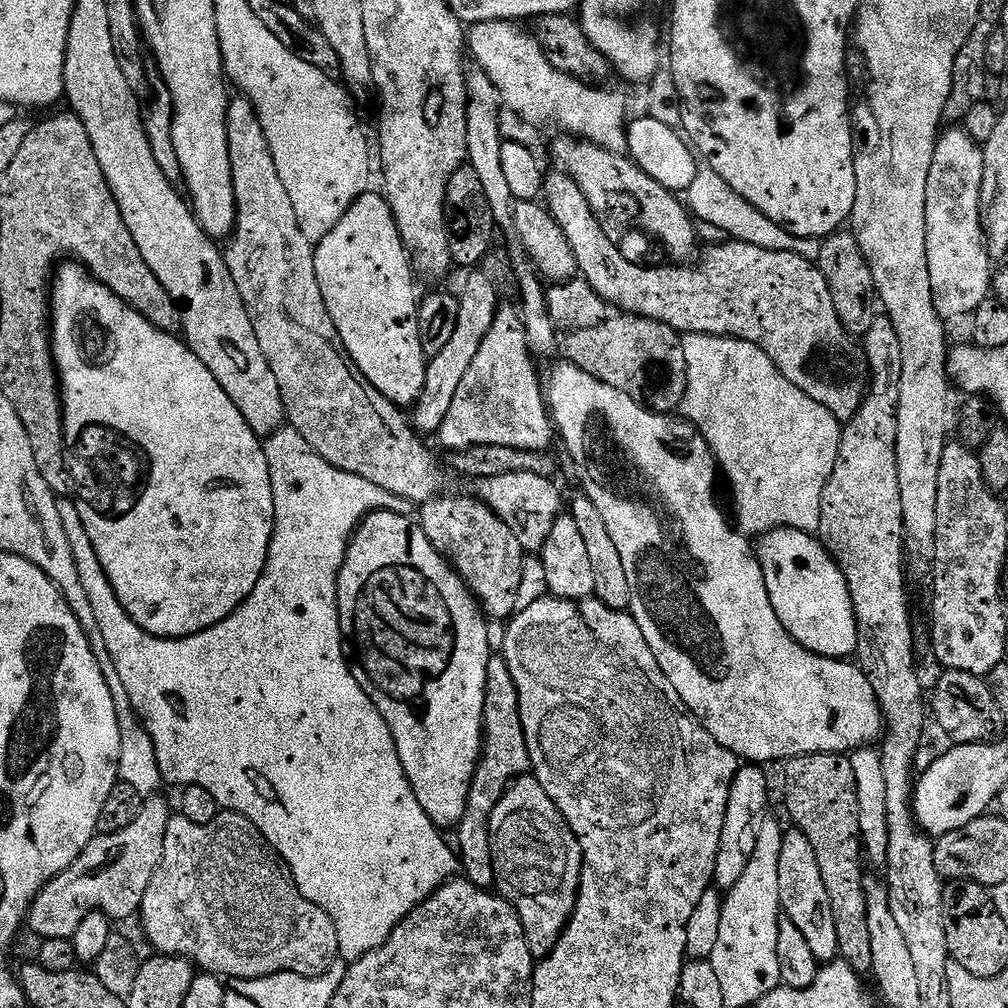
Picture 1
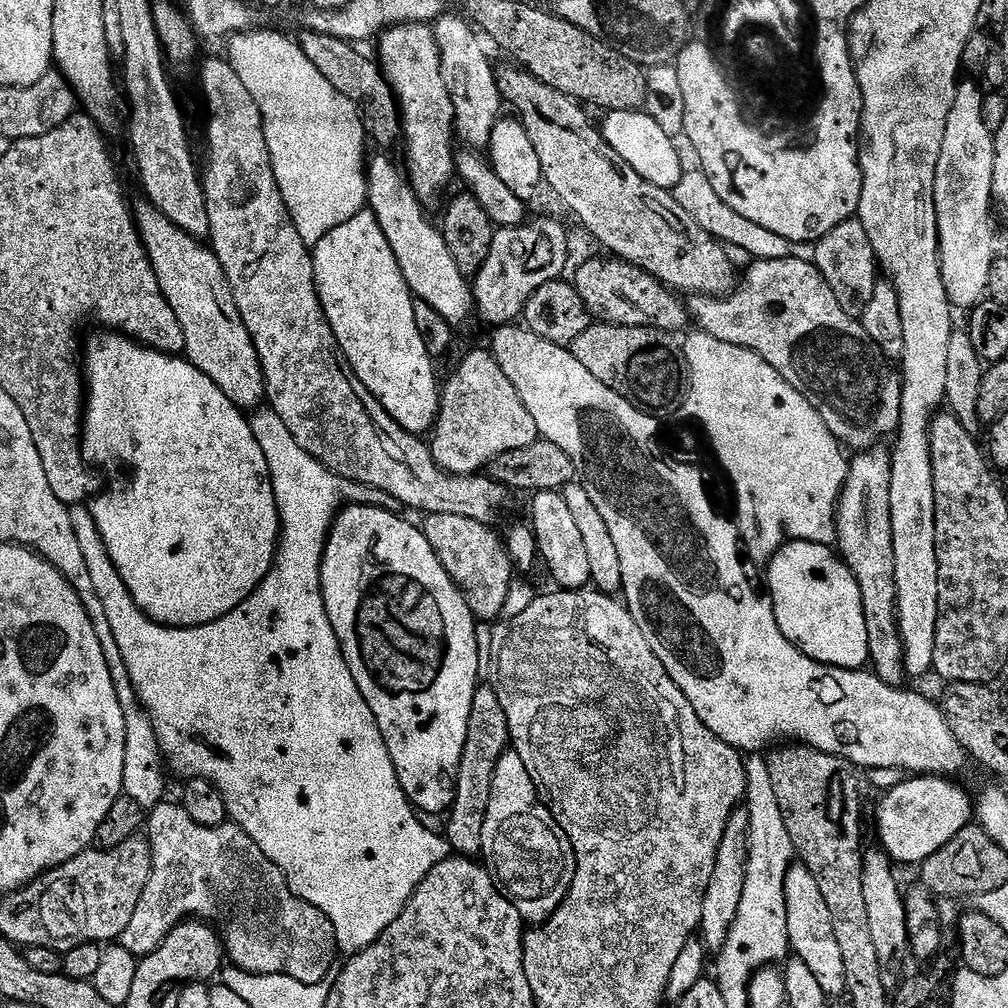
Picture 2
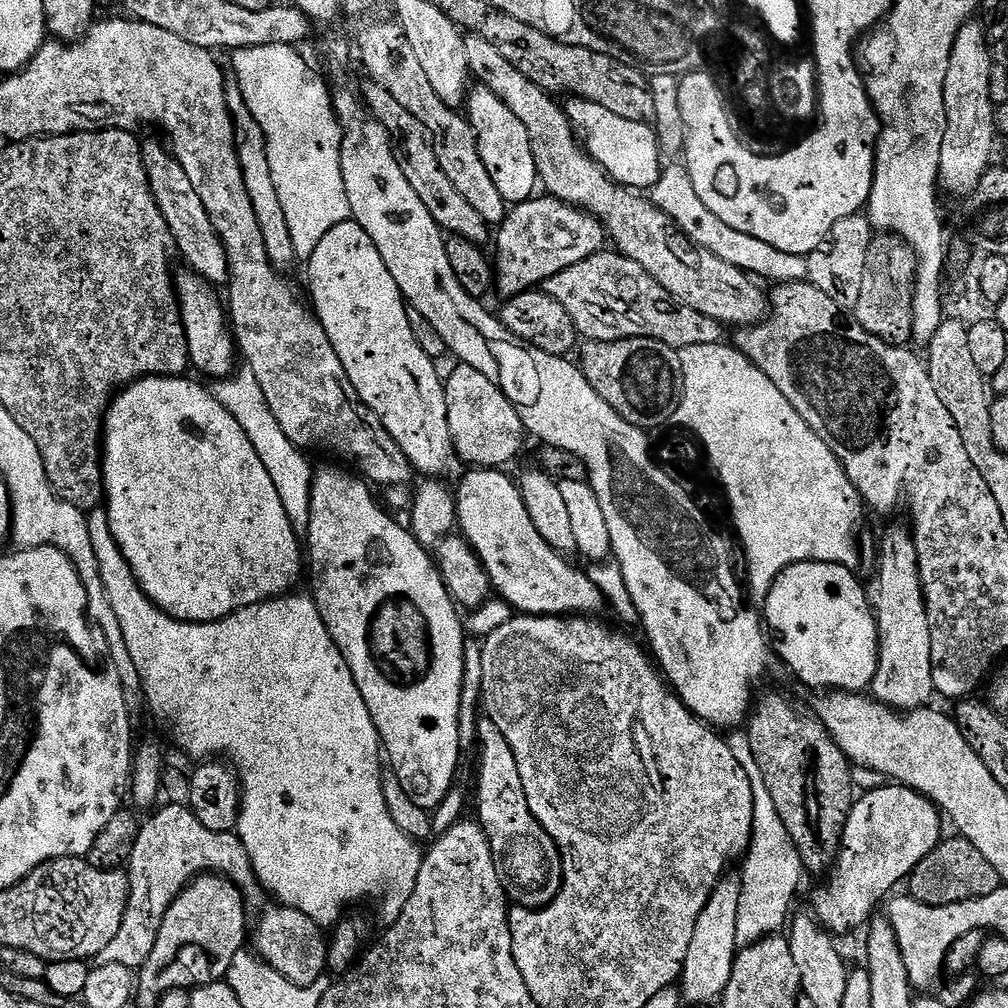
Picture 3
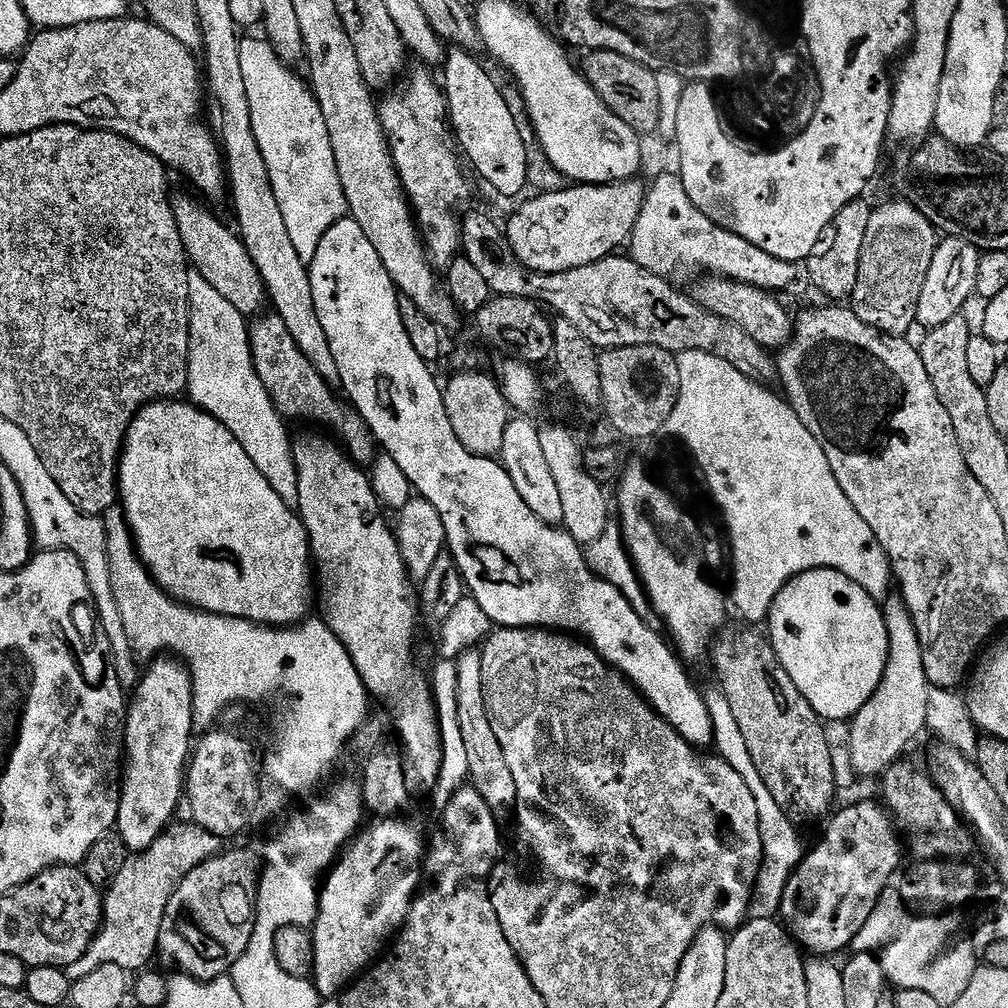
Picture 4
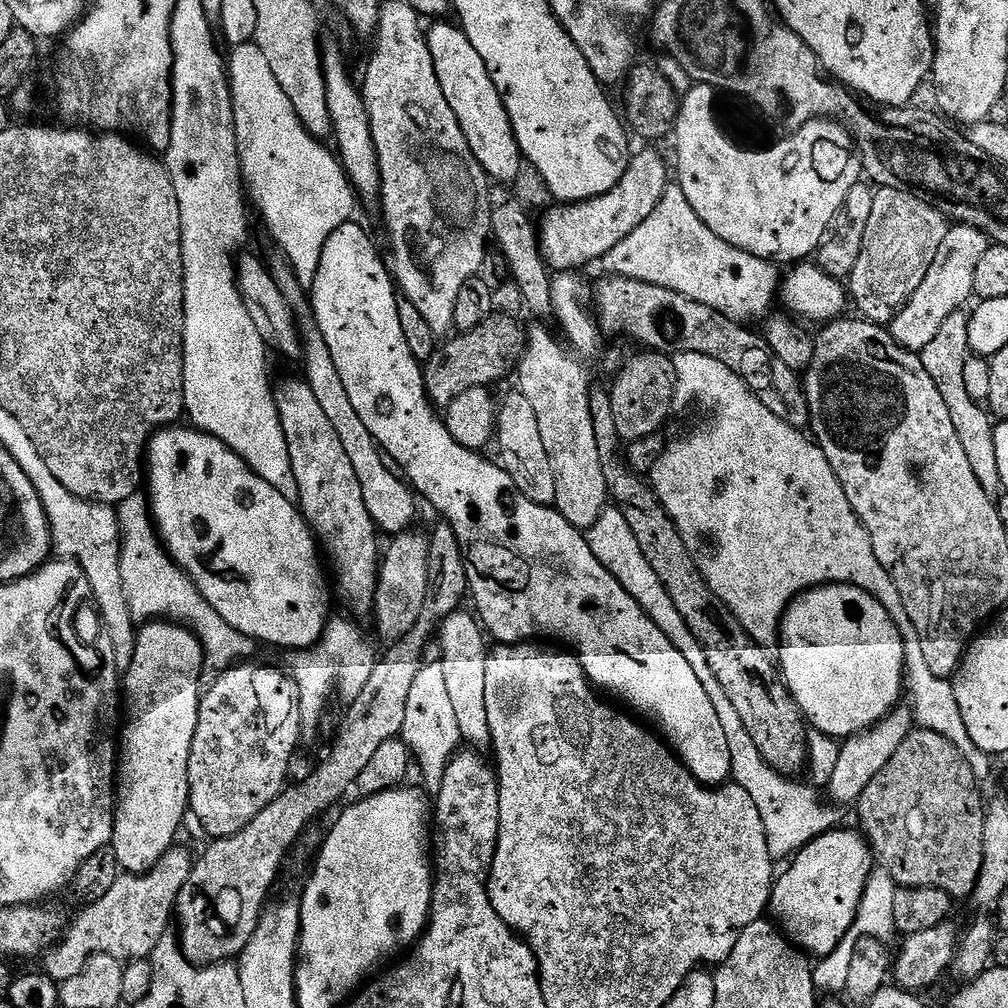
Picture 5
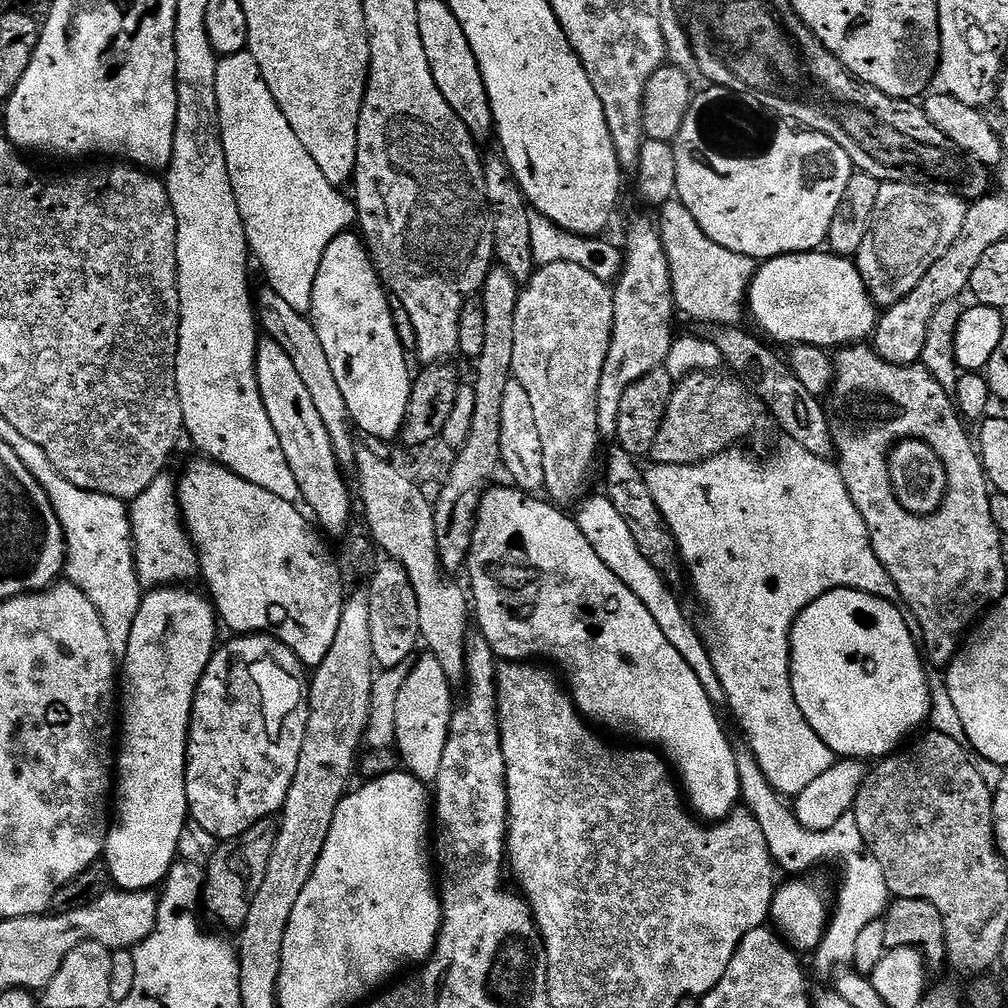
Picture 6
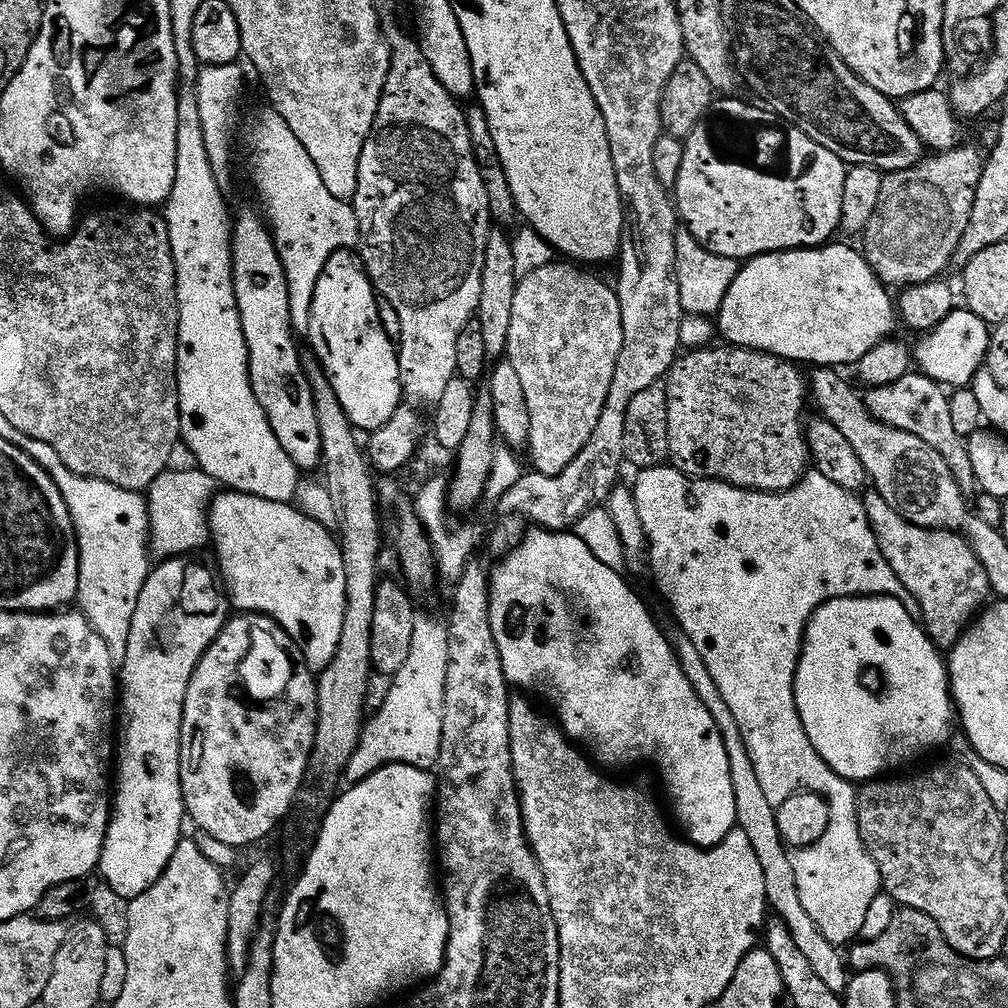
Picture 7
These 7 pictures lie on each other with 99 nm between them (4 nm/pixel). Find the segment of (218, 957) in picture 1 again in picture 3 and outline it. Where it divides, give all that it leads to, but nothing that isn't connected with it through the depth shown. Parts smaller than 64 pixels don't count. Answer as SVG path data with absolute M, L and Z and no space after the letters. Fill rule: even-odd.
M180 804L157 807L151 813L153 816L141 823L138 842L134 842L132 856L126 865L128 905L122 928L118 930L118 934L114 934L114 942L110 942L106 950L102 950L98 957L99 963L121 964L133 970L140 969L154 950L154 942L158 938L158 930L162 926L166 910L170 910L180 891L187 888L197 876L227 876L248 898L262 892L262 885L252 869L250 854L246 854L246 846L242 846L239 835L235 831L206 830L206 826L198 822L192 809ZM283 906L275 907L266 909L257 924L255 921L255 955L259 956L275 972L282 974L282 978L289 985L296 984L297 989L321 983L322 977L320 975L328 968L329 941L326 939L325 929L316 924L314 918L302 914L302 910Z

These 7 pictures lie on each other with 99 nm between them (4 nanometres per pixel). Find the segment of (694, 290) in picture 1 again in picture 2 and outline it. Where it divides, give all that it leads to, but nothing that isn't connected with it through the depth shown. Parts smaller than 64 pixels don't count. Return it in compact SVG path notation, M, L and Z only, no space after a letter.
M789 258L752 262L735 289L726 298L696 298L690 312L700 323L701 333L732 347L745 348L758 355L798 394L810 402L820 420L830 430L836 443L859 454L875 449L900 427L899 375L888 377L884 364L872 353L873 345L862 335L859 323L840 311L838 298L832 296L830 286L820 277L815 263Z

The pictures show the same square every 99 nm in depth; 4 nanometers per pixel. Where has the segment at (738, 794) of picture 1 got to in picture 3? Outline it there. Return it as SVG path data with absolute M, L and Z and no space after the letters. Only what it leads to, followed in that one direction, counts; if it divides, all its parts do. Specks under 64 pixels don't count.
M725 874L718 886L710 894L706 906L702 906L702 914L698 914L698 922L694 922L694 938L690 938L690 950L686 950L686 962L680 972L678 987L683 999L689 1004L708 1004L711 1000L719 1001L723 997L726 986L730 982L730 974L734 970L738 945L738 898L740 897L740 878L736 874Z

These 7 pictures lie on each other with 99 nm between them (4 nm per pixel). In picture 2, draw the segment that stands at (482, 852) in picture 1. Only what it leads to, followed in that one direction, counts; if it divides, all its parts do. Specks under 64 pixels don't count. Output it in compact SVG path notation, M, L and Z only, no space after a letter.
M484 682L479 685L474 694L474 702L470 706L470 726L466 734L466 746L462 750L462 762L456 775L456 793L450 811L447 813L448 832L446 839L453 853L465 858L476 858L482 853L482 826L486 822L486 814L490 806L490 786L494 782L494 766L498 766L498 758L509 751L508 723L502 714L502 706L498 706L498 694L494 694L491 684Z

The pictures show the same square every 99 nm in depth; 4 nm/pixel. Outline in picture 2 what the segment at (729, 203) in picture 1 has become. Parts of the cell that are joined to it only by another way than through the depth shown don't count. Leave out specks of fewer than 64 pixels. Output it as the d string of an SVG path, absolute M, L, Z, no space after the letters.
M699 170L685 171L676 184L674 195L677 196L677 200L674 200L675 207L681 213L687 214L700 225L704 232L725 245L731 246L733 249L735 249L734 247L741 248L742 251L749 252L752 258L761 260L787 260L793 255L794 246L788 240L778 239L769 231L762 231L760 228L753 227L752 224L745 223L743 219L725 207L718 196L714 194L713 187L710 186L703 172Z

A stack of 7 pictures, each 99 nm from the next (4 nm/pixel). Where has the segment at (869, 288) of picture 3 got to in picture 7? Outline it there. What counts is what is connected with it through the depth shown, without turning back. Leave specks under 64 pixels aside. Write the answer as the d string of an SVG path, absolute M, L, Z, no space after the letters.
M961 146L951 148L948 152L925 155L914 166L885 175L874 218L870 218L862 233L862 255L885 286L903 290L909 284L928 284L945 275L943 272L950 268L962 242L962 234L966 234L966 226L970 226L970 210L974 210L974 198L982 178L984 161L985 157L979 147Z

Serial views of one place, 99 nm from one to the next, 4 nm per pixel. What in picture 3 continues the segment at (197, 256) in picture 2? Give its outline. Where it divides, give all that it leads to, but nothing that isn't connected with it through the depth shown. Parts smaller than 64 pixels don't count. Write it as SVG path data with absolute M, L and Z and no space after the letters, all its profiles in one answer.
M191 270L177 271L174 276L176 298L180 301L180 317L186 330L186 342L188 343L188 359L193 369L197 368L204 376L213 376L213 381L221 381L232 370L234 358L236 359L236 347L234 333L230 327L229 317L226 315L225 305L216 297L217 289L204 280L196 272Z

